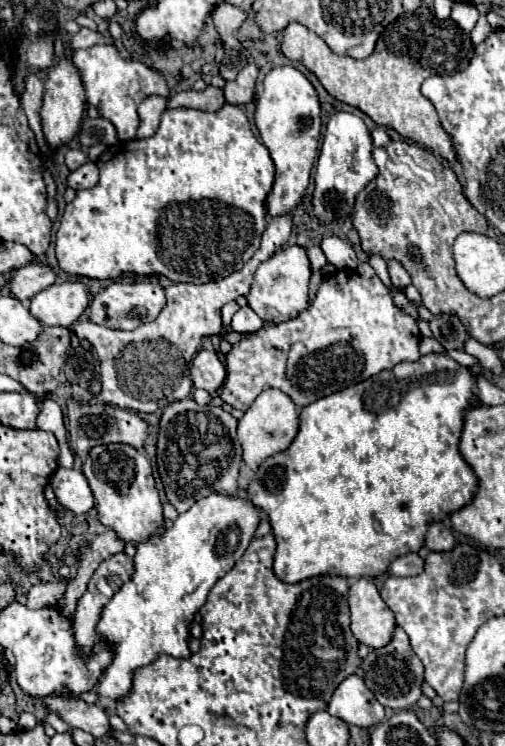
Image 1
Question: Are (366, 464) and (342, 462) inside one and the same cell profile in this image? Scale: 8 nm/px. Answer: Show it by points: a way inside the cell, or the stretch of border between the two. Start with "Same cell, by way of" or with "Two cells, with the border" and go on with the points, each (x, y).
Same cell, by way of (352, 466)

